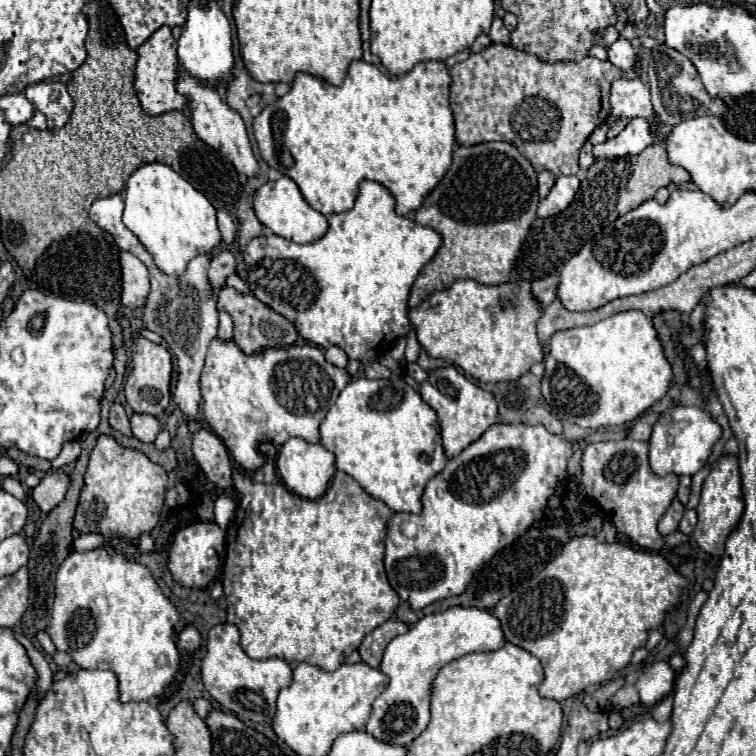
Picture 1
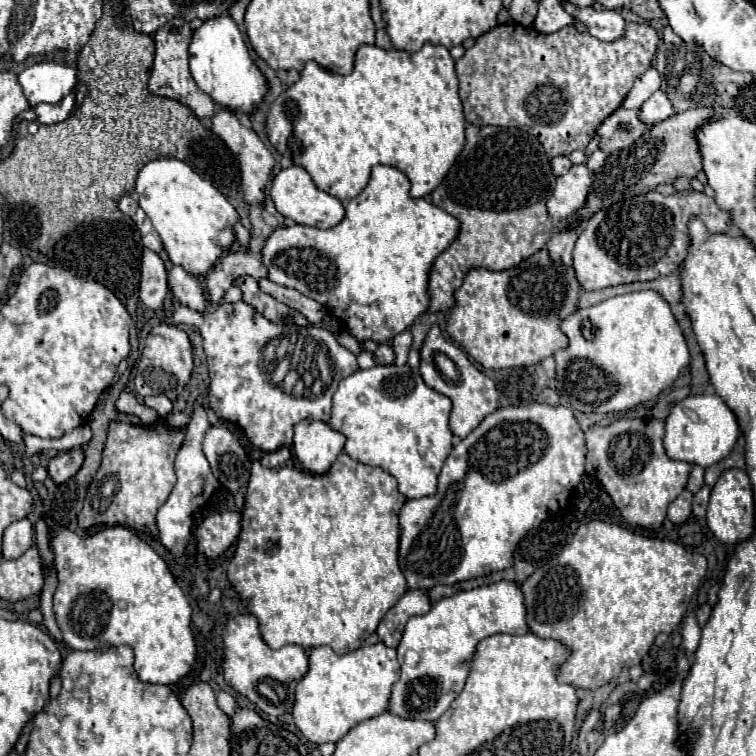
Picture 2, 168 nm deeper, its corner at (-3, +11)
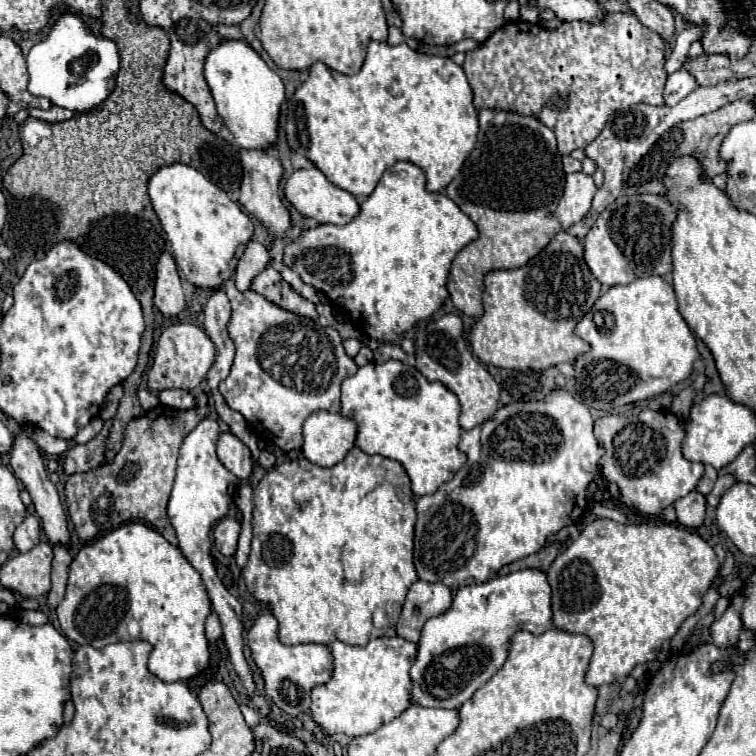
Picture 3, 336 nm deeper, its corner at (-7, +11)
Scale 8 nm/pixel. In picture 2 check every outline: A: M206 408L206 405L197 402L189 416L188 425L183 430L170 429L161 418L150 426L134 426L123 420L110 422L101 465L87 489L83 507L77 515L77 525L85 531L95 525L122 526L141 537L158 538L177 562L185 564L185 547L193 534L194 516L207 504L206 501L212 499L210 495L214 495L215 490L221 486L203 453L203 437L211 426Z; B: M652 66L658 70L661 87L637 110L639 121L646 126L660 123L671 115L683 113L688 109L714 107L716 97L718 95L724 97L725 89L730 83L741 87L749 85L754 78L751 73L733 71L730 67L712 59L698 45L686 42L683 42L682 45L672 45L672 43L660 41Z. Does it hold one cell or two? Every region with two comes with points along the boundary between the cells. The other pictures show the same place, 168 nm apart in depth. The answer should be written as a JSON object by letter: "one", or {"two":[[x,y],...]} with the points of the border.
{"A":{"two":[[184,429],[183,440],[174,457],[175,483],[154,517],[157,537]]},"B":{"two":[[659,90],[661,89],[666,94],[675,112]]}}

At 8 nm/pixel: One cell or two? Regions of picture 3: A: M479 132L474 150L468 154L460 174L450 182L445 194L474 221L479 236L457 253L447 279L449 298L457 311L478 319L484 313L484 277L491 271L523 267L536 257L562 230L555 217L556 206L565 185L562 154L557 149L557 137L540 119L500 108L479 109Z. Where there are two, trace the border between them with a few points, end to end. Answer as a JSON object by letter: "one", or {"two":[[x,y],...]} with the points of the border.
{"A":"one"}

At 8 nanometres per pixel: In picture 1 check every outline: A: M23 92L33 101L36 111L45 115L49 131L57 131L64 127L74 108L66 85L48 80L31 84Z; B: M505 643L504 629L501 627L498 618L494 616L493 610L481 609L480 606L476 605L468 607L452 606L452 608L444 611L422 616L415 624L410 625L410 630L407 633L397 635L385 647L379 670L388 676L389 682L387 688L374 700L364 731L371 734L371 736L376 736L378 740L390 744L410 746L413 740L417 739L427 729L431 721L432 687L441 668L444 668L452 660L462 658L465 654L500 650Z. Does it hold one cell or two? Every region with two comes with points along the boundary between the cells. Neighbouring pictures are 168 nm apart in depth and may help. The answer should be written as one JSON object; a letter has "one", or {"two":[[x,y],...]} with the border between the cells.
{"A":"one","B":"one"}

